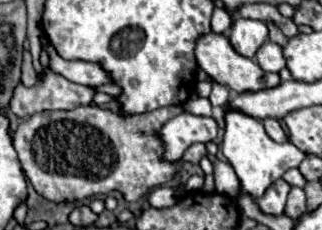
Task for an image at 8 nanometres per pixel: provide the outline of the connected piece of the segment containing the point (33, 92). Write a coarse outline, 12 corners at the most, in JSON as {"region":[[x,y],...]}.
{"region":[[47,70],[45,80],[17,88],[19,114],[73,110],[95,94]]}

